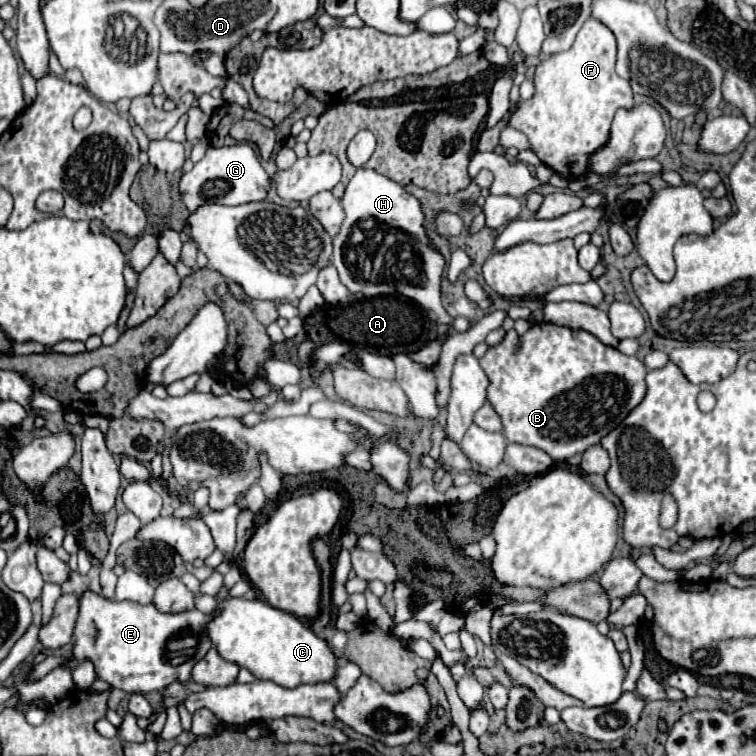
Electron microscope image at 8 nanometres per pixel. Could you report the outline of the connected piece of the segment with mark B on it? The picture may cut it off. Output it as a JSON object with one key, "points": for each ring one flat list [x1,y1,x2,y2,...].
{"points":[[537,323,523,337,523,347,517,353,515,345,519,335,515,329,507,331,499,345,487,349,479,359,483,371,489,377,487,401,503,423,503,435,509,443,533,445,553,457,553,461,567,461,569,457,583,453,587,447,597,445,601,437,613,431,645,397,645,365,637,357,619,353,613,347,601,345,591,333,573,331,553,323]]}

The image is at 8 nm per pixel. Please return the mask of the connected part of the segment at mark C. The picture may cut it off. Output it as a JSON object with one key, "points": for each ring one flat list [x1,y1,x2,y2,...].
{"points":[[231,597,221,605,221,611,213,615,213,621,207,625,209,637,215,645,215,649,219,651,219,655,225,661,231,661,239,667,249,669,257,679,263,681,273,681,285,689,293,689,299,685,317,685,317,683,327,683,333,681,335,673,337,673,337,665,339,659,333,655,333,651,329,649,329,645,317,637,305,623,301,623,295,615,285,613,281,609,275,609,263,601,257,599,241,599,241,597]]}

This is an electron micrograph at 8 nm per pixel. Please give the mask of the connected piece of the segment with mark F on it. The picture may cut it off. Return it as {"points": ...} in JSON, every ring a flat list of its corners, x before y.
{"points":[[597,19,585,21,581,31,577,33,575,43,569,51,549,55,535,69,535,95,529,101,519,101,515,111,509,115,509,125,527,135,531,143,531,151,549,165,559,177,567,181,575,181,589,171,591,155,607,145,611,123,617,109,633,109,633,93,629,81,621,79,615,73,617,59,617,41,609,27,605,27]]}

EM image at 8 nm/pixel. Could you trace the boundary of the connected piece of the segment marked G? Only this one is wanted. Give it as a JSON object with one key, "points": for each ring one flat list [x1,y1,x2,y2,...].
{"points":[[237,143,231,147,209,147,205,157,189,173,183,173,179,181,181,199,189,211,197,209,197,205,203,203,243,205,251,201,263,201,269,193,269,187,271,179,249,143]]}

